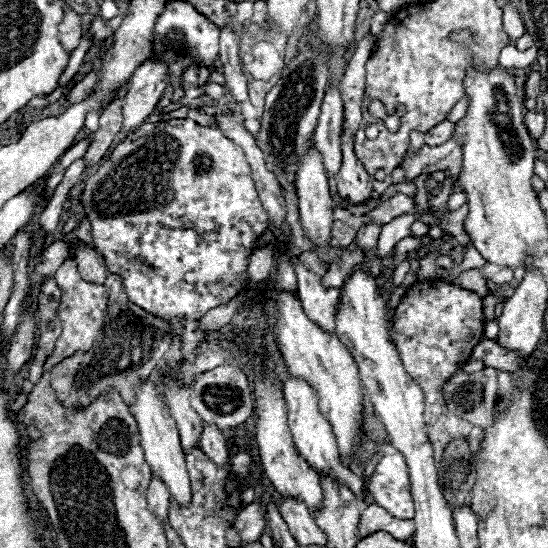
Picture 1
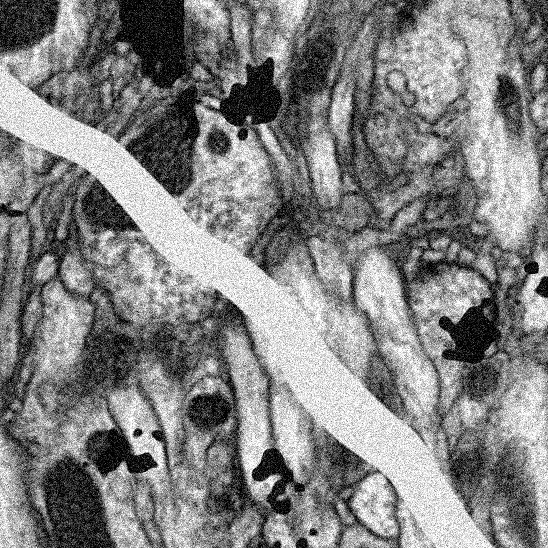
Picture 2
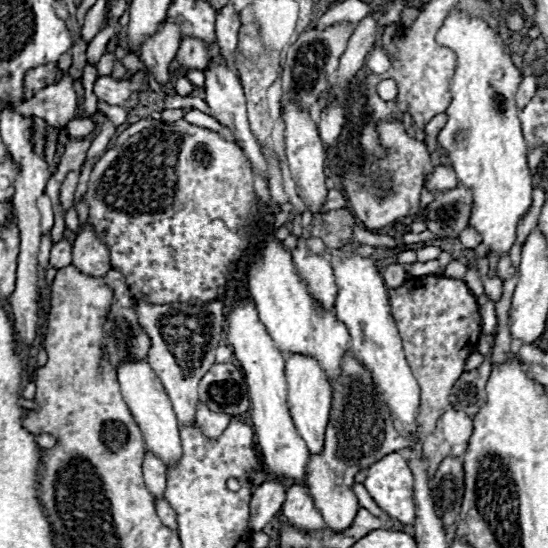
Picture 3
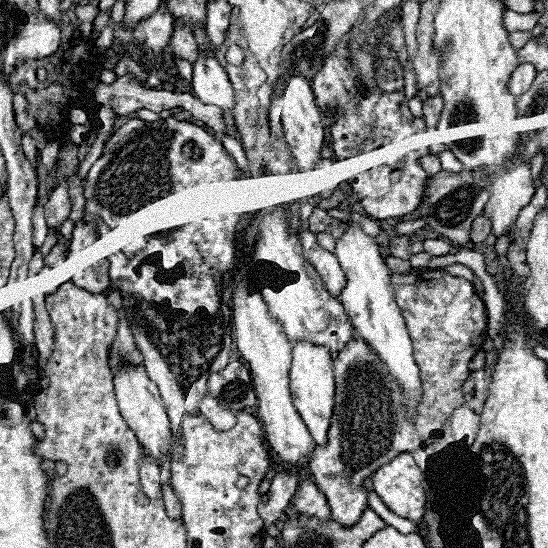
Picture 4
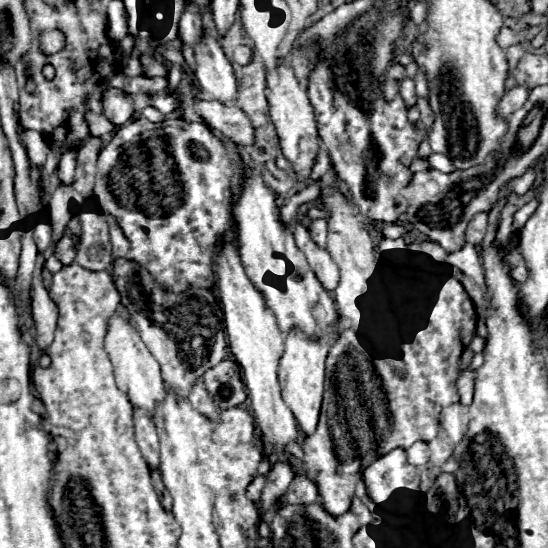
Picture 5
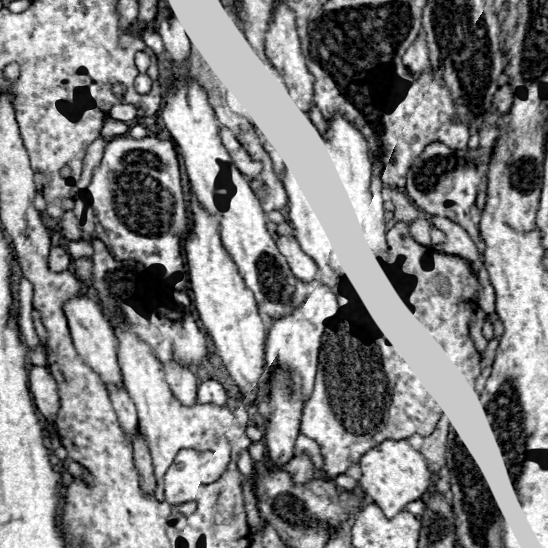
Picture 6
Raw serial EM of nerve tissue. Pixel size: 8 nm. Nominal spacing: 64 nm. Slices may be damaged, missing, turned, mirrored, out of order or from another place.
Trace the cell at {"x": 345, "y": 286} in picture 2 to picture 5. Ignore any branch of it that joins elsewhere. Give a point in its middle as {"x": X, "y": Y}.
{"x": 326, "y": 271}

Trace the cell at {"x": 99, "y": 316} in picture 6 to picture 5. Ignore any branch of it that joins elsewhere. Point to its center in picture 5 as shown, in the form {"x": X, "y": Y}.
{"x": 137, "y": 373}

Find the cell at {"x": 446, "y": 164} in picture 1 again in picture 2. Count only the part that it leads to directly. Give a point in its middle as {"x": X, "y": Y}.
{"x": 425, "y": 152}

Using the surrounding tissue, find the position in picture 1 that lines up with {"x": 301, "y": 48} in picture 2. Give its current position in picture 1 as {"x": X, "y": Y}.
{"x": 291, "y": 59}

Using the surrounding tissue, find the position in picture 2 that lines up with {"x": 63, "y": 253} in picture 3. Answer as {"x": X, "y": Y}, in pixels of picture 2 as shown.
{"x": 50, "y": 267}

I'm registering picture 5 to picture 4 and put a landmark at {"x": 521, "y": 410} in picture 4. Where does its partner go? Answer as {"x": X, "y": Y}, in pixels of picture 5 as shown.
{"x": 513, "y": 409}

